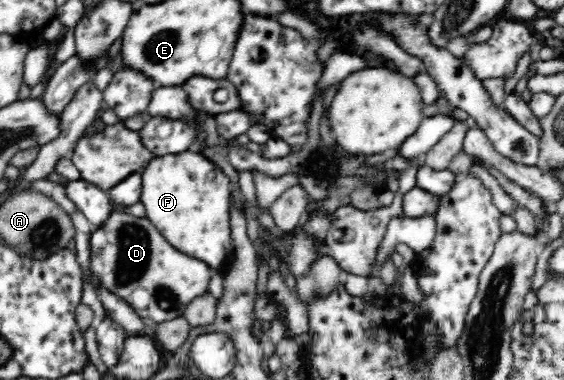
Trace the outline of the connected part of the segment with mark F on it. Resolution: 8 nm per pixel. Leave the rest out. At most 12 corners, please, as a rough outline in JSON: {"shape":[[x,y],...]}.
{"shape":[[194,149],[140,172],[145,216],[216,272],[232,249],[229,175]]}

